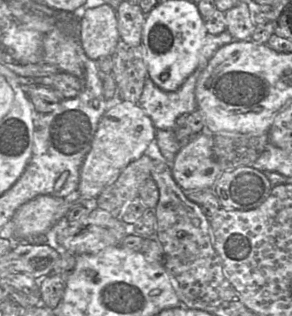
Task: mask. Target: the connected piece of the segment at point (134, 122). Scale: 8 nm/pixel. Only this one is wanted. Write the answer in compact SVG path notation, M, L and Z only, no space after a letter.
M119 100L108 109L99 122L98 129L91 143L89 152L84 158L80 168L80 180L77 193L80 198L95 200L101 192L113 184L120 173L133 161L147 154L151 144L155 141L157 129L151 118L144 112L138 103Z

